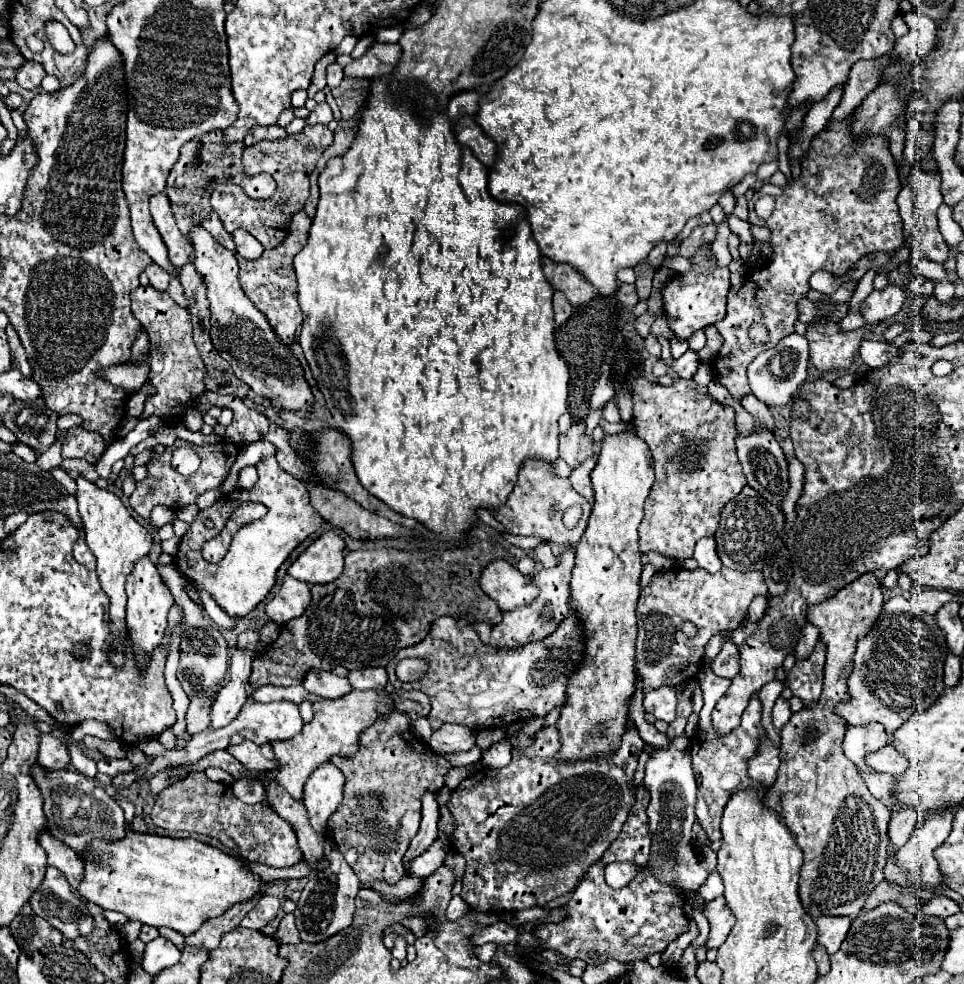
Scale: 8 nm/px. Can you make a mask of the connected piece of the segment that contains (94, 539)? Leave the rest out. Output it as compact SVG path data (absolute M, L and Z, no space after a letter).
M85 476L77 478L75 496L79 502L79 514L83 520L85 540L97 558L97 574L99 574L101 588L111 598L109 614L111 614L111 622L113 622L113 634L121 634L125 628L125 604L127 604L125 576L131 572L133 562L151 550L153 536L147 528L143 528L143 524L137 522L137 518L121 502L121 498L117 494L95 486L95 482L87 480Z

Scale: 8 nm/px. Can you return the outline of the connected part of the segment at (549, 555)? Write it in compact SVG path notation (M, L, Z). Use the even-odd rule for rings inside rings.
M541 544L541 546L533 548L533 550L529 552L529 556L531 556L531 558L535 558L535 560L537 560L541 566L545 566L545 568L555 566L555 556L553 556L553 552L551 552L551 546L549 546L549 544Z

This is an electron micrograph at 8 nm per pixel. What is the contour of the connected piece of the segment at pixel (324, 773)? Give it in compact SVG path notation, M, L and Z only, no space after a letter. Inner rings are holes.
M331 762L321 764L305 784L303 804L309 812L311 826L321 836L327 836L327 820L343 800L343 784L343 772Z

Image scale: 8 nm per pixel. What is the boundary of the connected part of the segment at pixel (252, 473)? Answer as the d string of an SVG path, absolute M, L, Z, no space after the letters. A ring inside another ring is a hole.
M247 466L239 472L239 480L237 480L235 490L251 490L255 486L255 480L257 480L257 468Z

